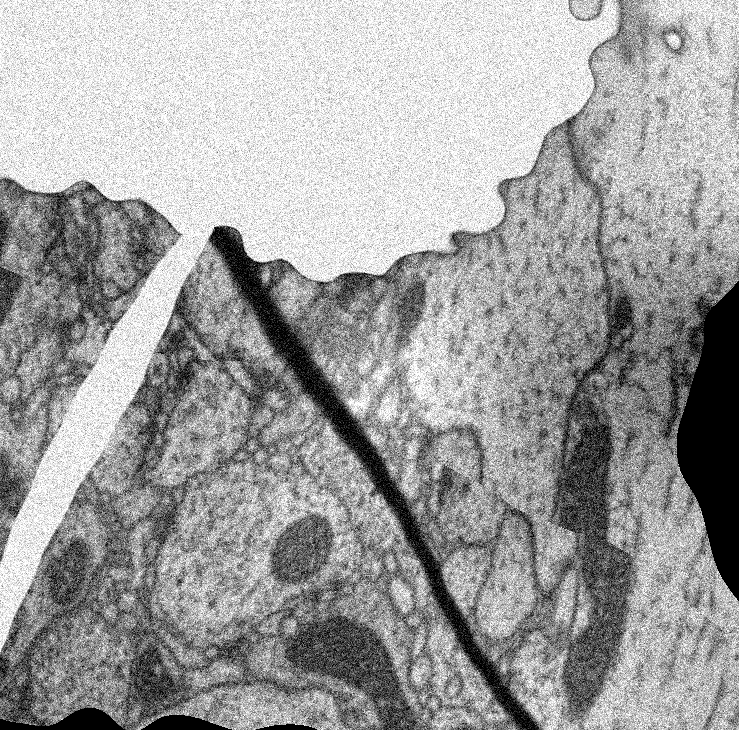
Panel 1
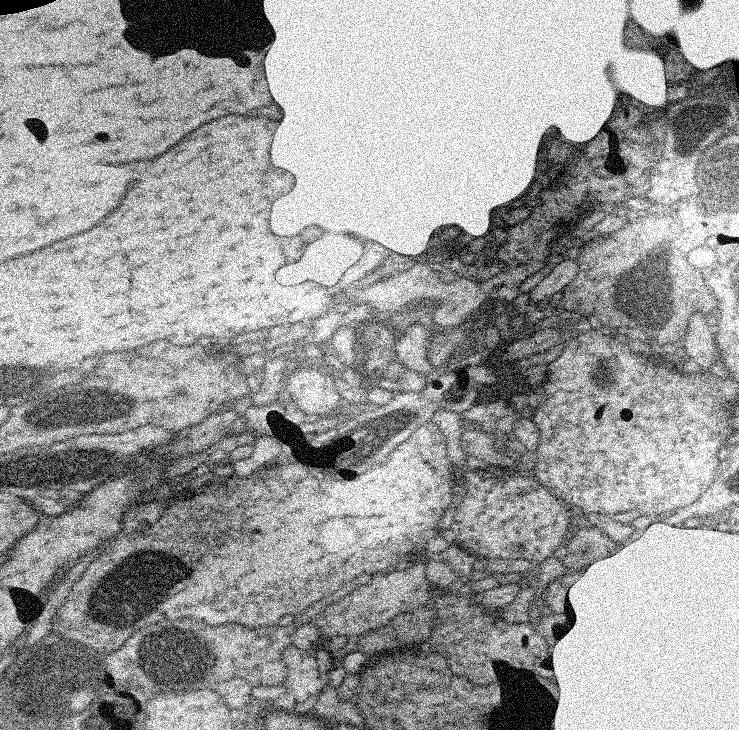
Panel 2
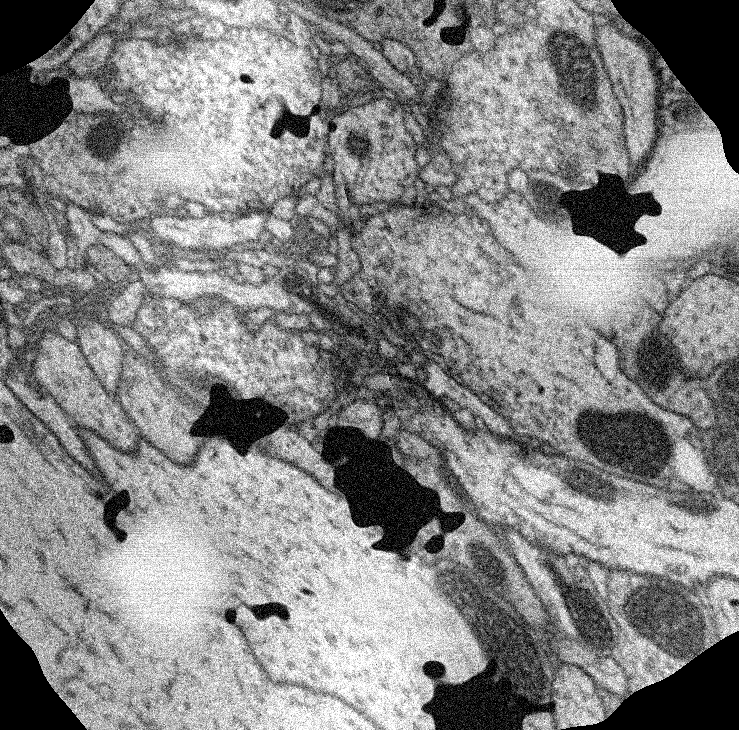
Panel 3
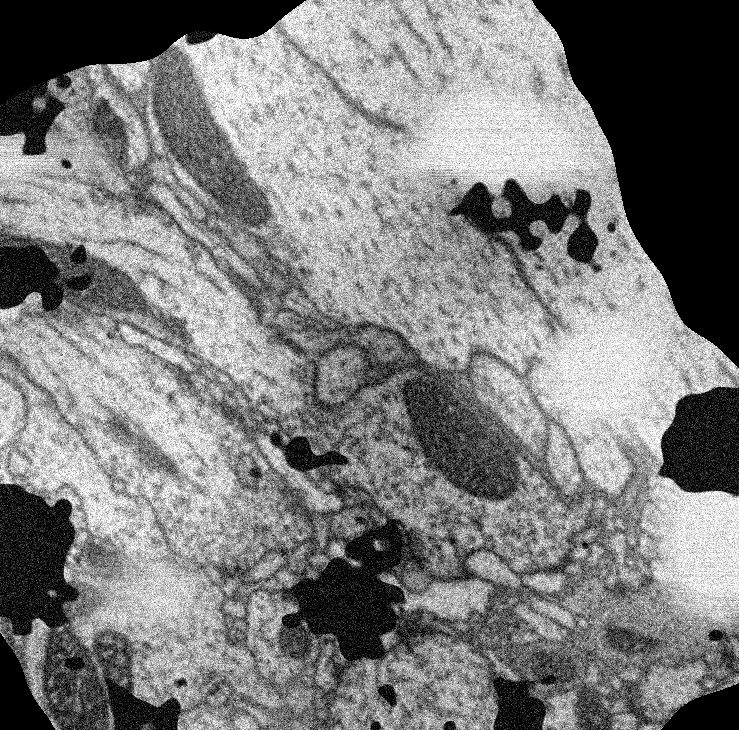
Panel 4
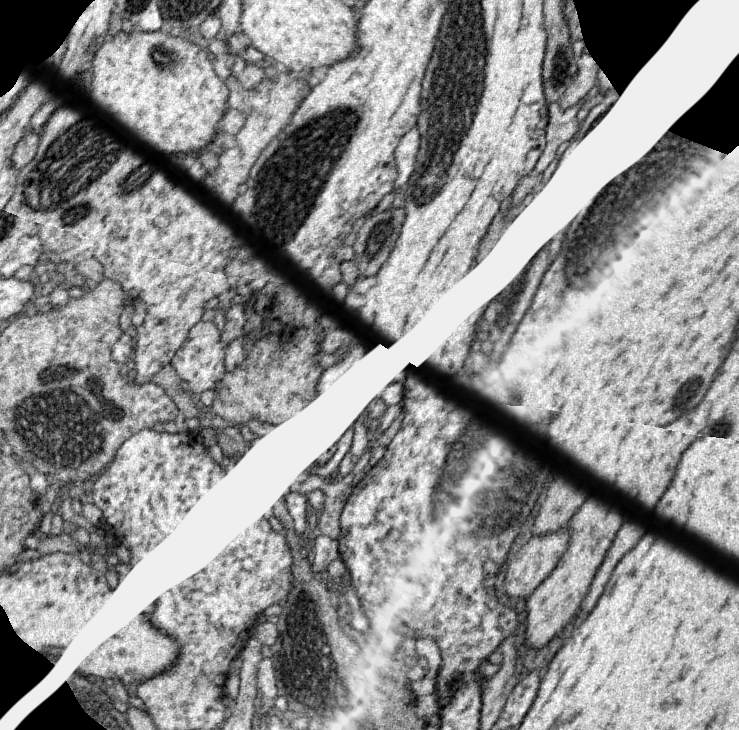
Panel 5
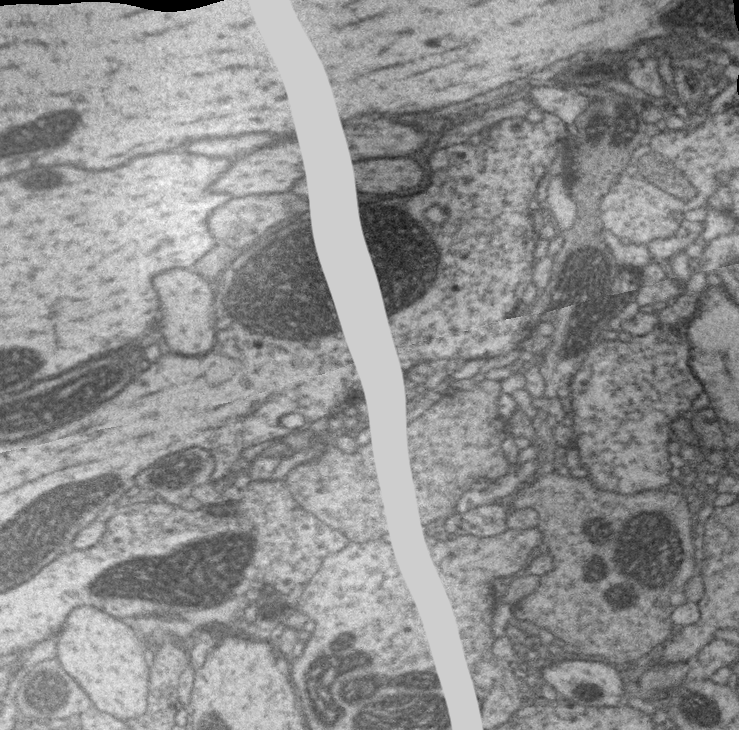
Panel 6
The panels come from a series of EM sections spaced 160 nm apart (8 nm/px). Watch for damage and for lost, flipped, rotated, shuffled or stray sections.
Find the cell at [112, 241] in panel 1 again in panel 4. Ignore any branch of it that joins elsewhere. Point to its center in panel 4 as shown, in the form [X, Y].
[58, 456]

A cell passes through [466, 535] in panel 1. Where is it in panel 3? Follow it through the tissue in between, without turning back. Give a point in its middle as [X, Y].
[173, 427]

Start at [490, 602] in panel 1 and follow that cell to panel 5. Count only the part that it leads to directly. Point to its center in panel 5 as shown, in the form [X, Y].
[552, 605]

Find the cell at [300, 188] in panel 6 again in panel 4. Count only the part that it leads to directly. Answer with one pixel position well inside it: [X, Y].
[559, 457]

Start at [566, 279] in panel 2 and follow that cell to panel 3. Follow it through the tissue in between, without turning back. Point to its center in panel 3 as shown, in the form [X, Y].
[214, 236]

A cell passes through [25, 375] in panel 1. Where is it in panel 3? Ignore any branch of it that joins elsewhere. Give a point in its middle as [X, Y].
[540, 97]

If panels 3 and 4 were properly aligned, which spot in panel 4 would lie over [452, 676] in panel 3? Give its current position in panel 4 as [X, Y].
[254, 107]

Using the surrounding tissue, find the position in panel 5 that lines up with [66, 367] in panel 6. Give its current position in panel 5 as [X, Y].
[543, 291]

